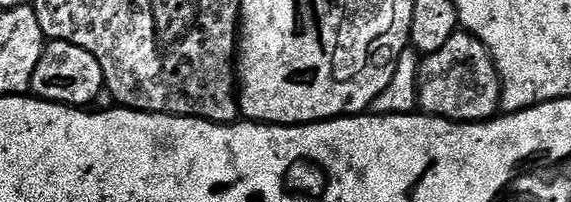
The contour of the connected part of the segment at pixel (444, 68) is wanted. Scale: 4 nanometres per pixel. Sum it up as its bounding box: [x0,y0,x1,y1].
[418,32,502,122]

